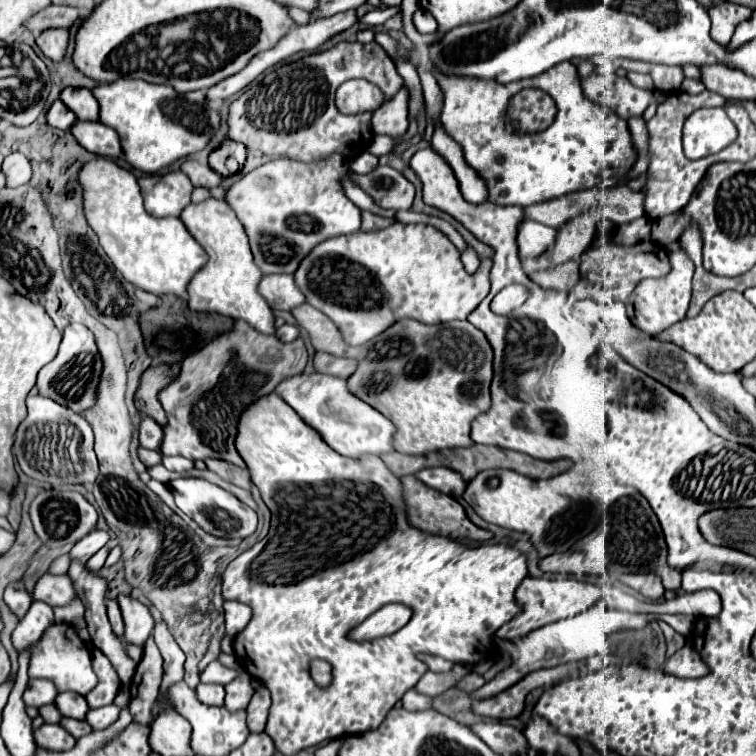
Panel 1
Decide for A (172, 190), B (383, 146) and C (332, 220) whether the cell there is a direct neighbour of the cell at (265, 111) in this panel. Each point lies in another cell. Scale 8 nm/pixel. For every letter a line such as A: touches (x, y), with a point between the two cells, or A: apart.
A: apart
B: touches (370, 142)
C: touches (297, 160)

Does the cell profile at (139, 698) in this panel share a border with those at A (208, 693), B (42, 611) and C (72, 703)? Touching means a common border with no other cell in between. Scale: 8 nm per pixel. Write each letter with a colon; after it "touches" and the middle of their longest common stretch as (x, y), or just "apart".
A: apart
B: apart
C: apart

